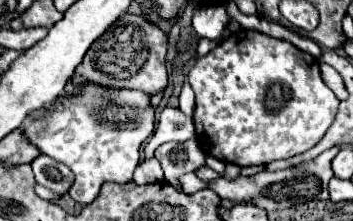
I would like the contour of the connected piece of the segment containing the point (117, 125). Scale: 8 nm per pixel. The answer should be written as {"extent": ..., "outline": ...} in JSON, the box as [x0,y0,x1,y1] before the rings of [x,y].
{"extent":[23,81,153,205],"outline":[[[71,81],[67,83],[65,91],[69,93],[69,97],[65,99],[61,111],[55,111],[53,115],[41,121],[25,123],[23,131],[31,143],[37,143],[43,155],[61,159],[61,163],[65,163],[73,171],[75,181],[71,185],[71,197],[87,205],[95,199],[99,187],[105,181],[115,181],[115,183],[131,181],[133,171],[139,165],[141,143],[153,133],[153,111],[149,109],[149,97],[145,97],[139,91],[103,91],[103,87],[83,87],[83,91],[77,91]]]}

